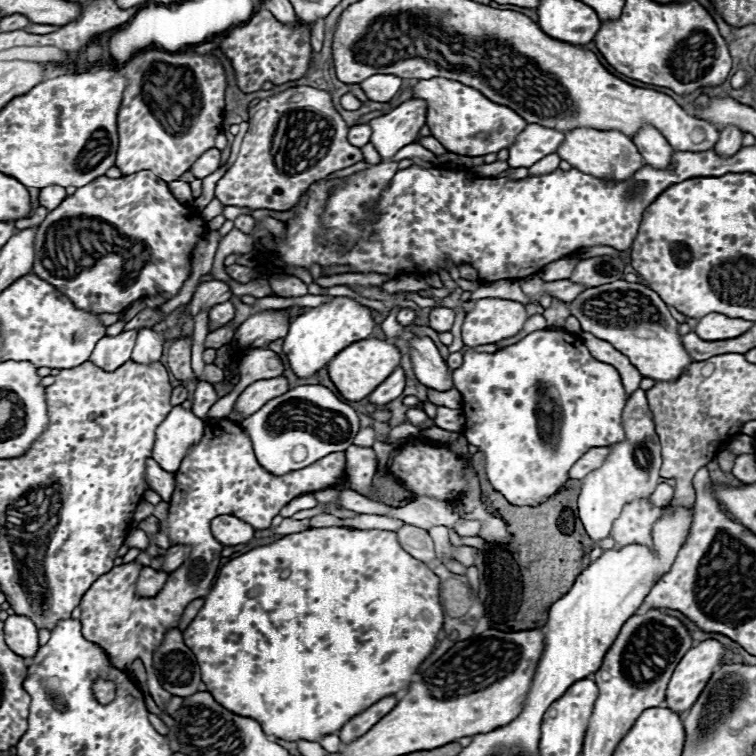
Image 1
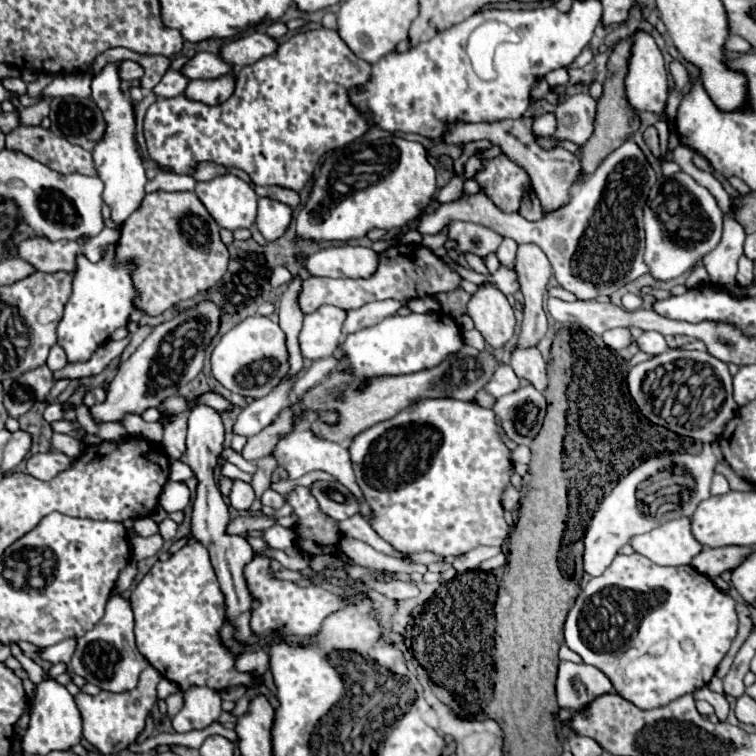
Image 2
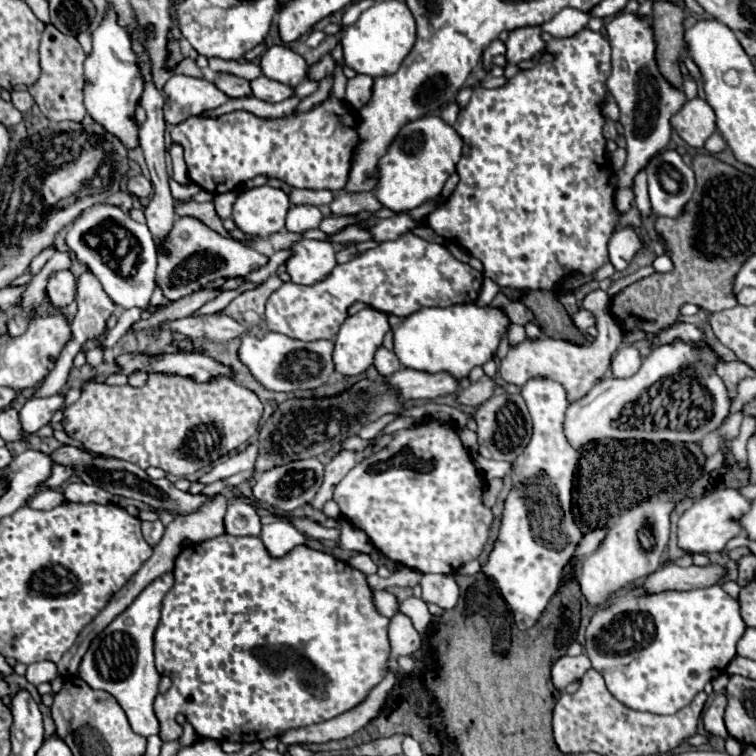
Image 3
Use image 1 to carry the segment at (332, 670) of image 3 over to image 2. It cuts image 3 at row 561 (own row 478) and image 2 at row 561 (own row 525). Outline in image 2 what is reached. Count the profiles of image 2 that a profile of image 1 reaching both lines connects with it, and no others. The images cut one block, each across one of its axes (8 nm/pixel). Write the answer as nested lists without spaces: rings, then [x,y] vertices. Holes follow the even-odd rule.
[[[184,546],[171,555],[167,561],[158,561],[140,580],[136,590],[130,596],[134,610],[134,632],[136,646],[140,654],[170,682],[178,684],[182,690],[190,690],[192,686],[206,686],[216,692],[228,690],[232,686],[250,686],[256,676],[252,672],[240,672],[236,668],[236,656],[228,656],[228,650],[222,646],[220,628],[226,620],[226,598],[218,584],[216,572],[212,568],[206,548],[200,546]],[[254,552],[254,558],[244,568],[244,576],[252,600],[260,604],[250,619],[252,632],[257,635],[276,632],[282,636],[314,636],[320,632],[326,616],[346,606],[346,602],[330,590],[320,586],[298,586],[294,582],[276,578],[276,572],[270,568],[270,558],[266,554]]]

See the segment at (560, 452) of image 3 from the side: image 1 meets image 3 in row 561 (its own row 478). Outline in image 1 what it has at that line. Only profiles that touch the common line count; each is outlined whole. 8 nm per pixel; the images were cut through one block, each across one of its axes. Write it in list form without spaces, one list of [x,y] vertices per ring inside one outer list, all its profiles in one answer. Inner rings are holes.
[[[538,330],[532,332],[528,336],[524,336],[520,342],[504,346],[500,350],[496,350],[494,354],[486,354],[486,352],[478,352],[478,350],[466,350],[464,352],[464,364],[460,368],[454,370],[454,386],[462,396],[462,412],[466,418],[464,424],[464,436],[466,440],[476,446],[484,458],[486,458],[486,476],[490,480],[490,484],[494,486],[494,490],[498,490],[500,494],[504,494],[504,498],[514,504],[514,506],[538,506],[544,500],[548,500],[550,496],[554,496],[556,492],[560,492],[560,488],[568,482],[568,472],[574,466],[574,462],[586,454],[586,450],[596,448],[596,446],[612,446],[624,440],[624,430],[622,430],[622,410],[626,404],[626,394],[620,382],[620,376],[616,372],[614,366],[600,362],[596,358],[590,356],[588,348],[584,348],[582,344],[576,344],[578,338],[562,332],[562,330]]]

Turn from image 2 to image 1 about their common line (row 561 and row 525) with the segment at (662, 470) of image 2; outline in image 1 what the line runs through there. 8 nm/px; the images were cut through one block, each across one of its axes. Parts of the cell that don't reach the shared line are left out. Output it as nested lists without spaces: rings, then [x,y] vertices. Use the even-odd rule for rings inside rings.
[[[640,388],[628,398],[622,418],[624,418],[626,440],[610,446],[612,454],[606,458],[606,462],[598,470],[590,472],[582,480],[582,492],[578,496],[580,520],[594,542],[608,538],[614,520],[622,514],[622,508],[626,504],[638,498],[648,498],[654,492],[654,488],[660,484],[660,474],[658,474],[662,464],[660,442],[654,432],[654,422],[648,410],[646,394]]]

